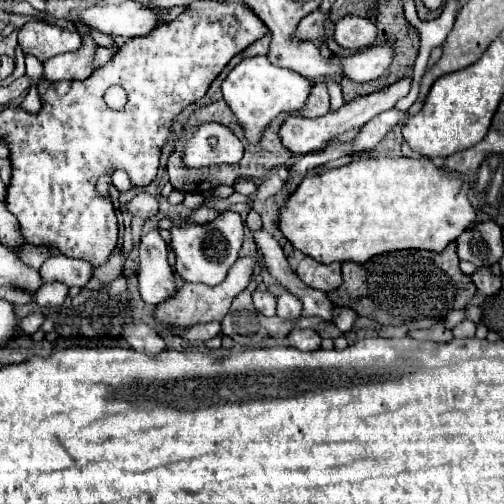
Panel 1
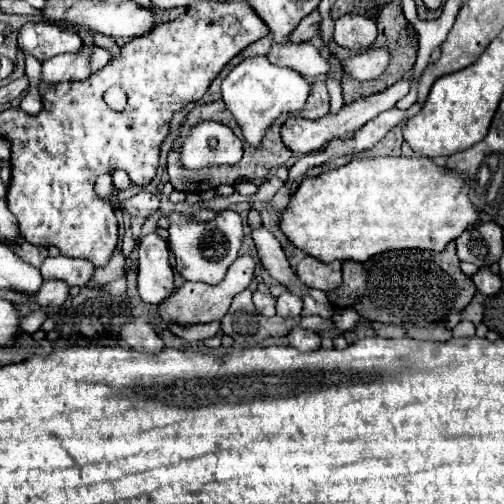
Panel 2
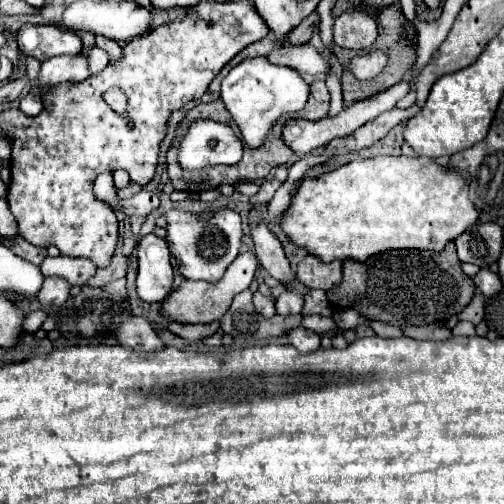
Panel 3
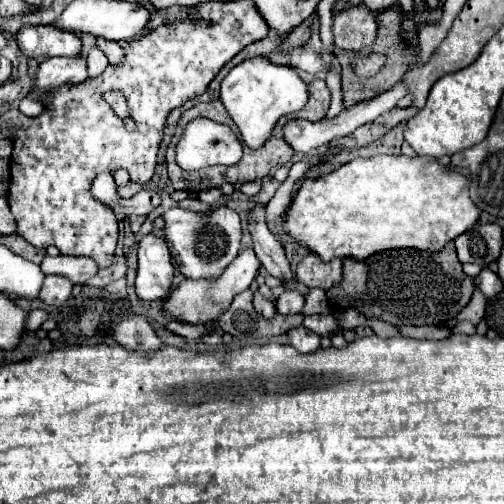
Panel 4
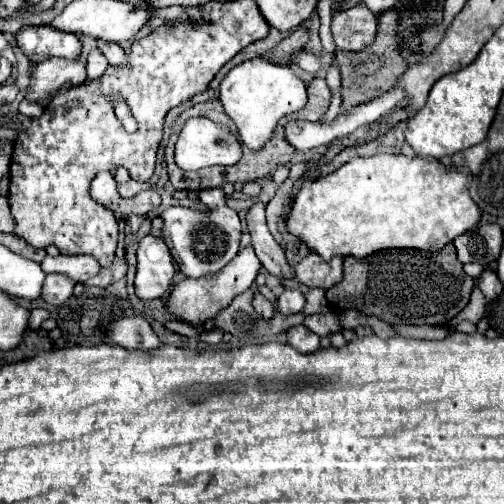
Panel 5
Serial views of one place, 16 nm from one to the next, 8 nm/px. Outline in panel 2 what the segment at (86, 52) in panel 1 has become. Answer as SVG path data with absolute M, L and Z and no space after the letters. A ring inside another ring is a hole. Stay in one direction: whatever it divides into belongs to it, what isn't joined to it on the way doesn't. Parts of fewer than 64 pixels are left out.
M94 44L83 45L78 54L62 54L44 60L40 84L80 82L91 75L90 60Z

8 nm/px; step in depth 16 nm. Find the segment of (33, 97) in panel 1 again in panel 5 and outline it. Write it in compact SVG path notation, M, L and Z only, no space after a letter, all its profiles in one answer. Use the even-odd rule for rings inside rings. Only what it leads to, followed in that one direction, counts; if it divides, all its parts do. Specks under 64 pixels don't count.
M20 102L20 106L18 106L18 110L20 110L20 114L24 114L26 118L40 118L42 116L42 112L44 112L44 108L42 106L38 106L36 102Z

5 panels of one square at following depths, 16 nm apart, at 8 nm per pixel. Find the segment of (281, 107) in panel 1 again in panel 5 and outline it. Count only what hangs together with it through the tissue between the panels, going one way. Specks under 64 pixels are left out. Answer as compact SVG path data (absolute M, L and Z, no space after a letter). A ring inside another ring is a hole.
M252 58L232 68L220 84L220 102L238 128L238 140L250 150L260 150L270 138L280 118L294 114L306 104L304 82L288 68Z

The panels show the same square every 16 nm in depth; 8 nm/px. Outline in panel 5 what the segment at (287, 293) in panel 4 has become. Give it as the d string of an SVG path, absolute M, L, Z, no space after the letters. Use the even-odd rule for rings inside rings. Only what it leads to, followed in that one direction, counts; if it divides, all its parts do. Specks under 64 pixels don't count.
M286 288L280 298L278 298L278 310L282 314L296 314L296 312L302 312L306 300L304 300L304 294L298 290L298 288Z

